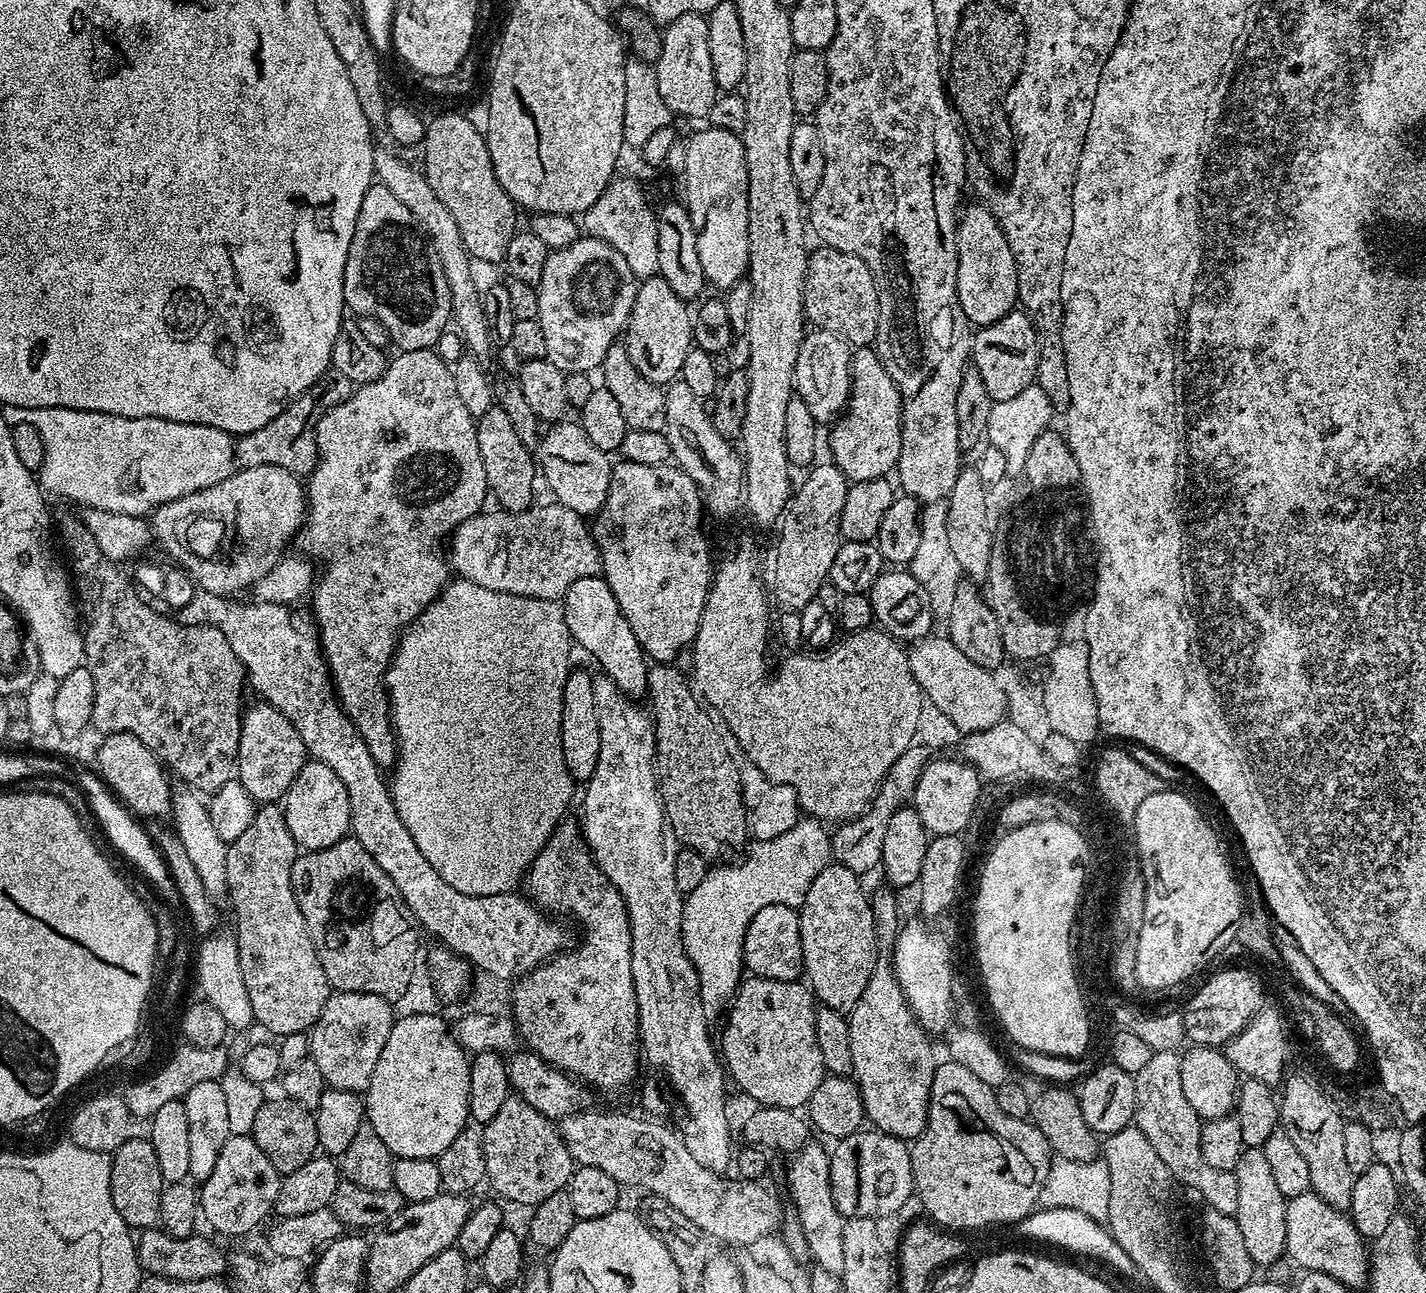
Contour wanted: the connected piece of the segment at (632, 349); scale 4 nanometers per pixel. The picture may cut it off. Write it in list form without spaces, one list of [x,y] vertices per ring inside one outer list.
[[[659,274],[639,281],[636,286],[634,310],[628,319],[626,329],[626,347],[630,362],[650,382],[667,386],[679,377],[682,362],[686,362],[686,354],[693,348],[692,317],[688,312],[689,305],[670,286],[670,282],[663,280]]]

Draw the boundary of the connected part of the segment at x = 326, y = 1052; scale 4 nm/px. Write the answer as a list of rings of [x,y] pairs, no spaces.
[[[333,991],[329,995],[322,1014],[310,1029],[310,1059],[317,1064],[327,1087],[367,1093],[374,1066],[378,1066],[378,1054],[382,1054],[394,1023],[388,1004],[391,1003],[378,994]]]

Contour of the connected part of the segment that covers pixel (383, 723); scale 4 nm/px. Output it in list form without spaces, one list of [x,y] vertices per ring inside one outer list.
[[[423,348],[422,350],[410,350],[409,352],[400,352],[393,355],[388,361],[388,369],[381,374],[378,379],[369,384],[361,384],[359,387],[353,391],[352,395],[348,397],[347,400],[341,400],[338,406],[333,408],[328,408],[317,419],[314,427],[316,429],[316,451],[320,454],[320,460],[316,463],[316,468],[312,471],[311,476],[307,477],[306,480],[306,515],[304,518],[304,523],[300,525],[300,530],[298,533],[298,544],[300,540],[299,551],[303,553],[305,557],[311,558],[313,561],[318,562],[324,567],[324,573],[317,575],[314,580],[314,587],[310,593],[310,601],[312,600],[312,613],[310,613],[311,619],[314,621],[317,629],[318,635],[320,637],[320,646],[324,654],[324,659],[328,662],[328,670],[332,678],[332,683],[336,690],[336,695],[340,701],[341,706],[344,708],[344,712],[351,718],[354,722],[354,726],[358,730],[358,734],[366,742],[366,746],[370,750],[370,754],[374,758],[374,762],[379,764],[381,769],[388,770],[393,767],[396,763],[396,733],[392,730],[392,718],[390,715],[390,705],[388,703],[388,693],[386,691],[386,673],[388,670],[388,665],[392,662],[392,656],[396,652],[397,643],[402,635],[401,630],[408,627],[413,620],[416,619],[416,615],[424,611],[426,606],[430,606],[439,598],[441,592],[444,590],[445,584],[449,583],[450,580],[450,568],[446,563],[446,548],[445,540],[451,537],[453,530],[459,526],[462,522],[466,522],[466,518],[475,516],[477,512],[481,511],[485,507],[484,496],[489,495],[488,483],[486,482],[486,470],[482,466],[482,454],[478,450],[478,434],[476,433],[476,420],[470,414],[470,410],[466,410],[466,406],[458,398],[458,390],[454,390],[454,378],[452,377],[452,369],[446,361],[435,352],[435,350],[430,348]]]

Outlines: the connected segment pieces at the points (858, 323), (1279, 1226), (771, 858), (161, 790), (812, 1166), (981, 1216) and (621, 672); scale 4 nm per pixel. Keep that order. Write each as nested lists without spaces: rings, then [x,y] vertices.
[[[817,247],[809,255],[804,279],[804,314],[809,325],[845,340],[853,349],[875,345],[878,334],[878,290],[866,262],[849,252]]]
[[[1245,1148],[1236,1163],[1238,1182],[1238,1210],[1235,1218],[1238,1230],[1246,1242],[1253,1265],[1272,1264],[1286,1252],[1286,1206],[1288,1200],[1274,1183],[1270,1165],[1266,1162],[1263,1148]]]
[[[802,818],[794,830],[786,830],[786,834],[778,838],[749,843],[737,864],[720,862],[717,868],[716,865],[709,867],[702,883],[684,896],[684,949],[700,979],[705,1009],[723,1009],[742,983],[740,972],[745,971],[744,939],[748,920],[754,918],[762,906],[774,906],[772,900],[784,900],[782,906],[799,909],[806,890],[810,890],[810,882],[814,882],[832,860],[830,832],[824,828],[827,827],[815,818]]]
[[[110,732],[103,737],[104,740],[100,744],[100,749],[96,752],[96,764],[99,777],[104,783],[119,797],[121,803],[135,814],[137,817],[144,816],[160,816],[156,818],[168,818],[172,815],[172,793],[173,789],[168,786],[169,777],[166,769],[161,764],[160,759],[152,753],[150,746],[146,746],[146,742],[142,742],[134,734],[129,732]]]
[[[809,1142],[791,1157],[792,1165],[788,1168],[788,1192],[792,1195],[792,1204],[796,1207],[795,1215],[802,1226],[802,1234],[808,1243],[808,1255],[815,1265],[827,1272],[839,1274],[842,1270],[842,1230],[845,1217],[834,1206],[834,1194],[830,1194],[830,1152],[820,1144]]]
[[[949,1058],[937,1063],[932,1097],[928,1099],[928,1121],[924,1133],[911,1141],[910,1151],[915,1195],[918,1200],[920,1196],[925,1210],[933,1216],[931,1219],[945,1230],[984,1228],[987,1224],[1015,1225],[1039,1205],[1046,1174],[1054,1163],[1054,1153],[1046,1138],[1042,1138],[1042,1130],[1028,1120],[1010,1118],[998,1107],[992,1086]]]
[[[603,575],[590,578],[578,578],[570,590],[562,598],[564,621],[568,632],[572,635],[575,647],[589,652],[596,659],[596,664],[603,675],[608,676],[618,690],[628,696],[640,698],[648,690],[648,669],[650,661],[644,655],[638,638],[634,638],[634,630],[630,630],[630,622],[622,614],[618,606],[618,598],[604,580]]]

